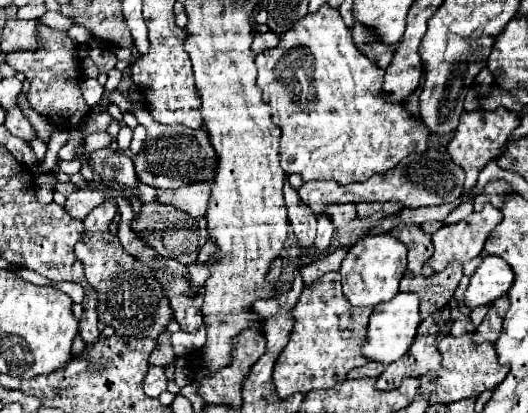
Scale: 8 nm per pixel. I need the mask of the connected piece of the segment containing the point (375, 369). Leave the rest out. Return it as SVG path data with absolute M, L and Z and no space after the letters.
M369 360L365 366L361 366L361 368L357 368L357 370L351 370L351 372L347 374L347 378L363 378L363 376L373 376L373 378L377 378L381 372L383 372L383 364Z

